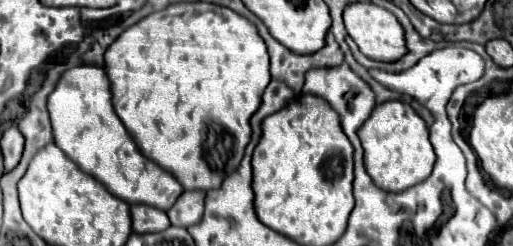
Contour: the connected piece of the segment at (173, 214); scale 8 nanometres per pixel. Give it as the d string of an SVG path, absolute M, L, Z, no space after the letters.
M184 190L182 196L168 210L168 218L174 226L188 228L190 224L198 224L204 214L204 192Z

